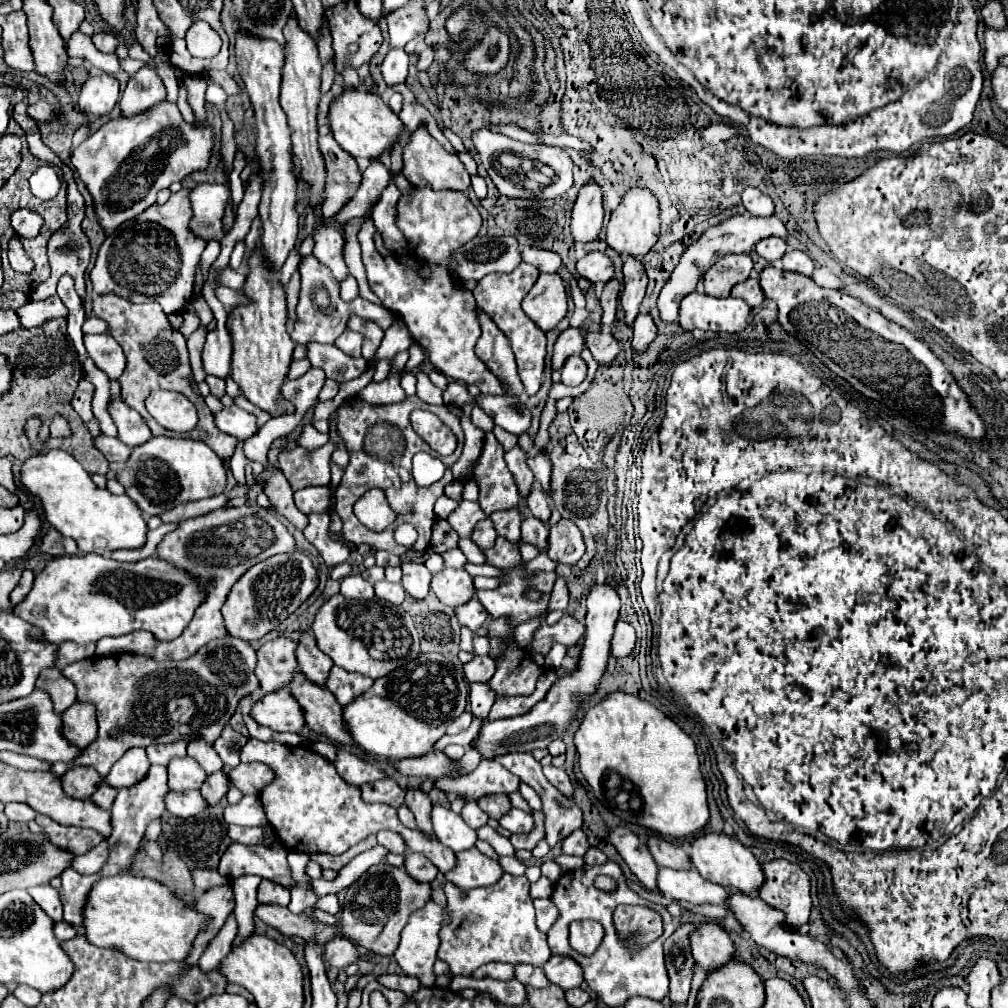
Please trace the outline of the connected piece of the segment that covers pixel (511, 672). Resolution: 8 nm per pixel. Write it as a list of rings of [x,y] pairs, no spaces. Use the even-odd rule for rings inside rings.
[[[510,639],[508,653],[498,661],[496,673],[488,683],[496,695],[530,695],[540,673],[542,669],[532,661],[532,657],[518,649],[516,641]]]

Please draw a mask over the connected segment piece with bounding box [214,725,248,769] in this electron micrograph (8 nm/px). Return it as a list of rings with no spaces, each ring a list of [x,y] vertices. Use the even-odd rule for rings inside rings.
[[[226,725],[224,733],[220,733],[218,741],[214,741],[214,749],[220,755],[220,759],[224,761],[224,765],[232,769],[240,763],[240,749],[246,741],[248,741],[248,737],[236,733],[230,725]]]

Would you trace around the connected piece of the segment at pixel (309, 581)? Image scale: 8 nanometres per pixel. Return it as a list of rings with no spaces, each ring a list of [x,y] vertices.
[[[298,551],[274,555],[256,567],[250,567],[230,589],[222,605],[222,617],[230,637],[258,641],[274,631],[288,615],[292,615],[318,587],[318,575],[312,561]]]

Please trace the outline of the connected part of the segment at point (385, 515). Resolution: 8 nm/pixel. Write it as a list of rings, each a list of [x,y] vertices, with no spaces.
[[[370,489],[354,505],[354,513],[362,525],[372,531],[384,531],[390,523],[396,521],[396,513],[390,509],[384,493],[380,489]]]

